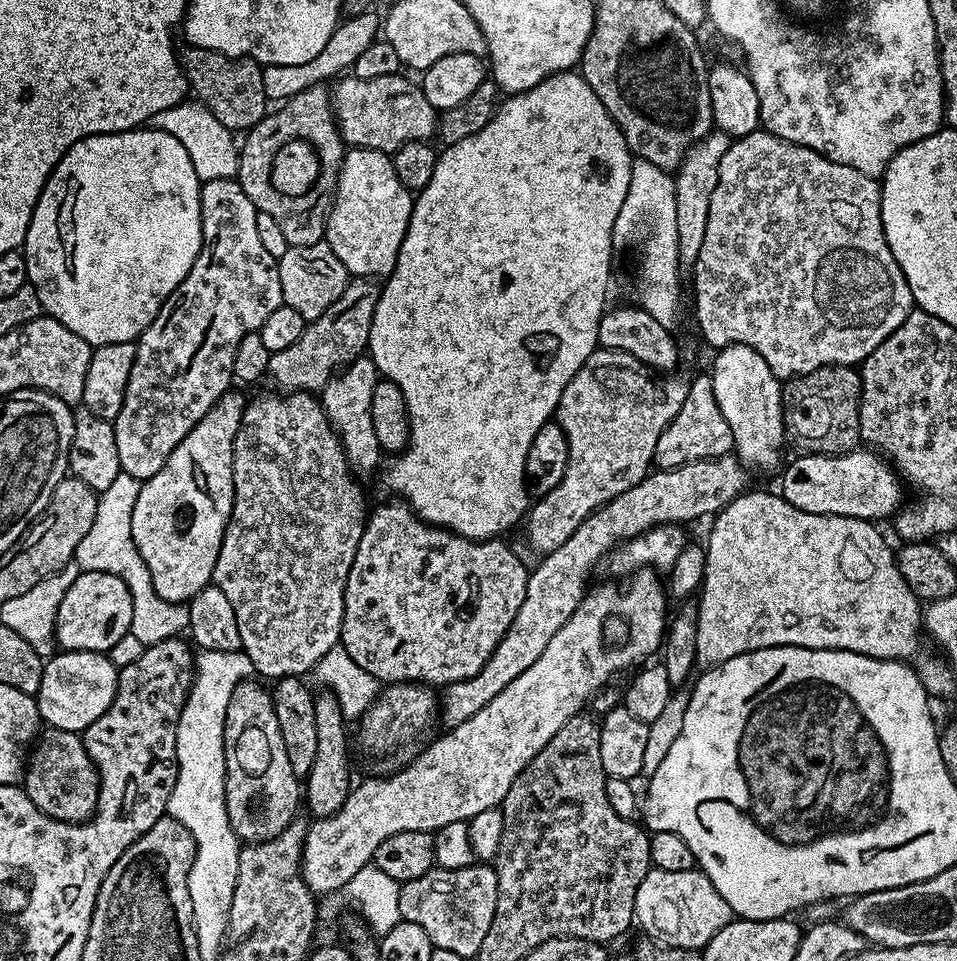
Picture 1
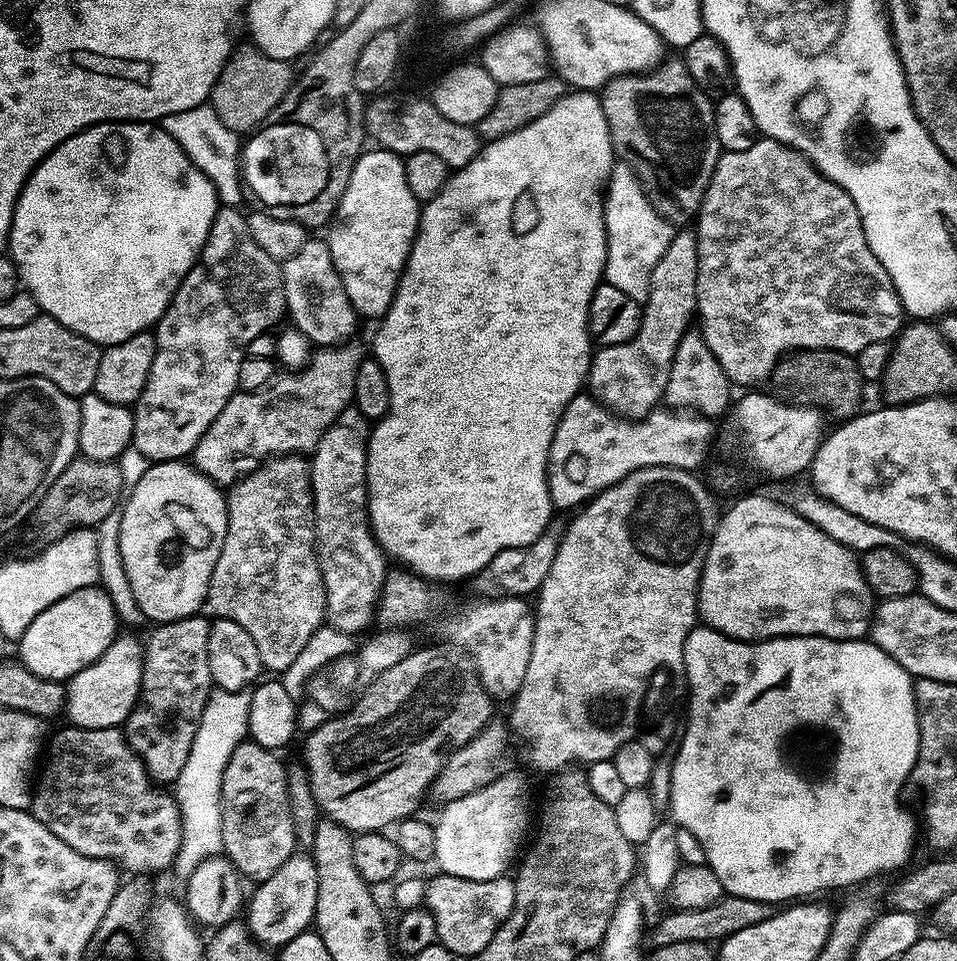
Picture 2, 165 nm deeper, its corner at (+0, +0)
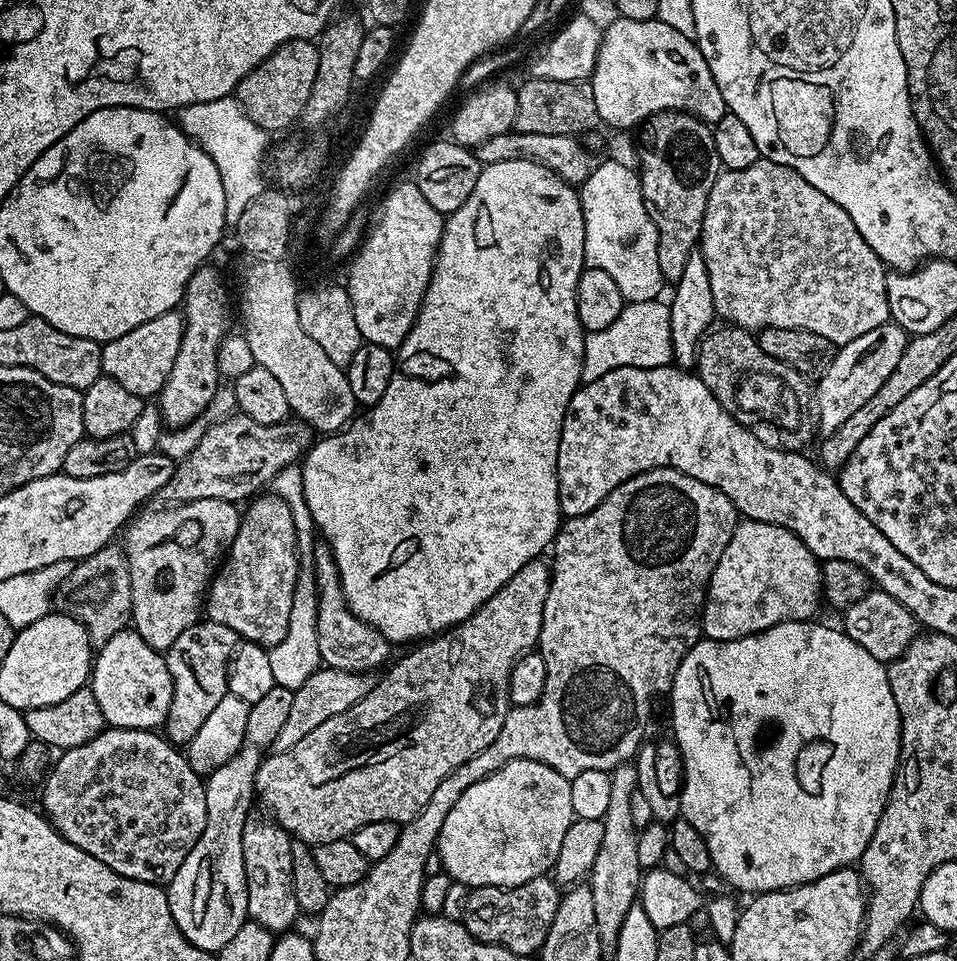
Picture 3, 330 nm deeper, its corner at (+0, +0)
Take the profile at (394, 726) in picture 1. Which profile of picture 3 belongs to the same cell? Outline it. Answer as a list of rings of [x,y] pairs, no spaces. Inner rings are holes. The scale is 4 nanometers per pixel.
[[[537,558],[526,562],[526,566],[522,566],[522,570],[518,570],[518,574],[514,574],[514,578],[510,578],[510,582],[506,582],[506,586],[502,586],[502,590],[498,590],[498,594],[491,596],[473,616],[466,618],[461,624],[455,624],[447,632],[417,643],[413,647],[416,648],[413,652],[406,653],[396,665],[393,663],[387,669],[389,672],[381,680],[377,679],[370,692],[357,704],[315,727],[310,734],[302,738],[300,742],[295,742],[290,749],[281,752],[273,751],[268,754],[272,756],[265,755],[261,759],[260,769],[256,775],[255,795],[259,799],[260,796],[264,799],[265,806],[272,811],[271,819],[280,827],[285,828],[289,836],[309,846],[315,846],[322,842],[334,842],[351,837],[352,833],[357,832],[362,826],[370,826],[370,822],[389,820],[402,826],[410,818],[417,816],[422,810],[422,806],[426,806],[426,802],[430,802],[430,794],[434,794],[438,782],[442,782],[442,778],[446,778],[446,774],[450,774],[450,770],[462,766],[462,762],[474,758],[474,754],[486,750],[486,746],[490,746],[490,742],[494,742],[494,738],[498,738],[498,730],[502,730],[502,722],[506,722],[506,714],[510,707],[508,687],[512,667],[524,653],[533,651],[540,643],[542,610],[546,606],[546,594],[550,594],[551,581],[552,570],[547,559]]]

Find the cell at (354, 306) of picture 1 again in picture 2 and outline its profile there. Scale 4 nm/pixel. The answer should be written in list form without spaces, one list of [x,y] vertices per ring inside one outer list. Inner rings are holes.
[[[345,342],[339,346],[320,346],[299,370],[288,370],[277,375],[263,392],[236,391],[222,406],[222,414],[210,422],[206,434],[202,434],[196,443],[196,449],[191,452],[190,460],[203,476],[216,481],[220,486],[231,486],[236,481],[248,476],[253,470],[261,467],[262,459],[293,454],[310,454],[318,446],[322,434],[330,430],[334,418],[342,414],[354,401],[354,382],[358,382],[358,366],[366,358],[366,348],[360,344]]]

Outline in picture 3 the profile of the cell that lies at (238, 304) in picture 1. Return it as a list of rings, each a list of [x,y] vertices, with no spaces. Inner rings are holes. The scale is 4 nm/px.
[[[201,266],[190,278],[188,291],[182,301],[184,333],[178,358],[174,360],[174,370],[166,378],[166,386],[159,394],[160,417],[169,429],[185,428],[207,413],[214,394],[222,386],[218,370],[218,350],[232,327],[234,312],[228,309],[228,288],[216,268]]]

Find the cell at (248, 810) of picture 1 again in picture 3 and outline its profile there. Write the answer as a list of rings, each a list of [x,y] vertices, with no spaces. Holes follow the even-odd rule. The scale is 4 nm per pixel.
[[[265,818],[257,824],[249,822],[244,826],[242,858],[246,870],[248,920],[261,924],[273,934],[287,933],[295,925],[292,923],[296,916],[301,915],[292,885],[292,842],[293,837],[288,835],[288,831],[271,819]]]

